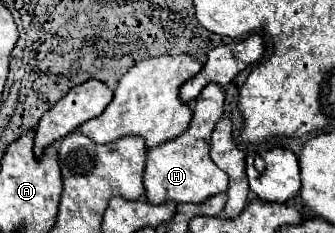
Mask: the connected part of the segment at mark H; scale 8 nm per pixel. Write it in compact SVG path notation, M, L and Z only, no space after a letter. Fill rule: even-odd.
M215 83L207 85L193 109L193 119L189 129L179 135L177 139L171 139L163 143L161 147L153 147L147 151L147 167L145 167L145 197L149 203L159 205L159 203L203 203L205 199L225 193L227 191L227 175L211 161L209 157L209 143L211 143L211 133L217 125L217 121L223 115L223 89Z

